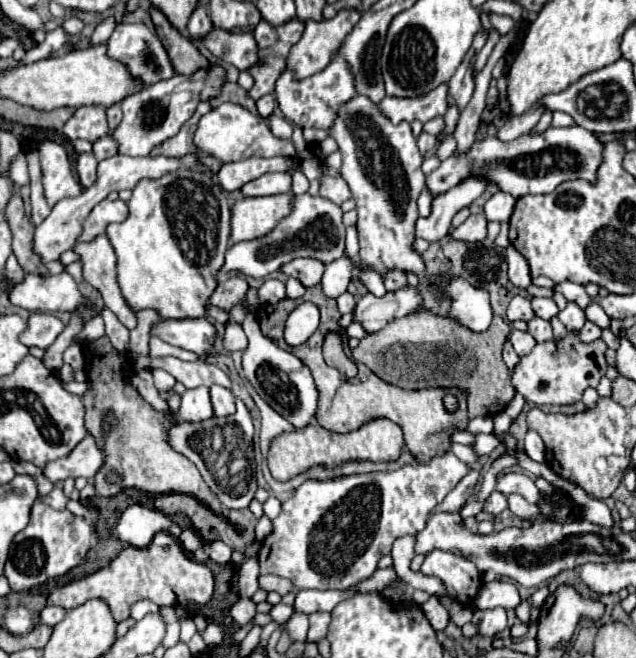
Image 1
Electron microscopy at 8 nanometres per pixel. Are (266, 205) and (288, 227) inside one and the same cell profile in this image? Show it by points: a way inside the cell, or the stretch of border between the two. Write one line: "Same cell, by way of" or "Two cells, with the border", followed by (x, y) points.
Two cells, with the border (231, 244), (258, 240), (270, 234), (270, 231), (275, 230), (278, 223), (283, 218), (286, 218), (286, 215), (290, 214), (294, 195)

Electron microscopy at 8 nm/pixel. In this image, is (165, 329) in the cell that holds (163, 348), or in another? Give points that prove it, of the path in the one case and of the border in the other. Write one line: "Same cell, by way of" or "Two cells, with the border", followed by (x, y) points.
Two cells, with the border (153, 336), (161, 338), (162, 341), (168, 342), (170, 345), (178, 346), (179, 348), (194, 352), (195, 354), (198, 354), (199, 358)

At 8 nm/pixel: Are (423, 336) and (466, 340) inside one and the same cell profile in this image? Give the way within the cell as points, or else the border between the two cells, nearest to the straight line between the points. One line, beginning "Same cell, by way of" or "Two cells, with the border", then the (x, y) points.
Same cell, by way of (445, 336)

